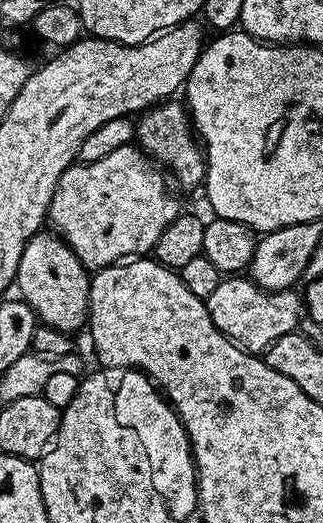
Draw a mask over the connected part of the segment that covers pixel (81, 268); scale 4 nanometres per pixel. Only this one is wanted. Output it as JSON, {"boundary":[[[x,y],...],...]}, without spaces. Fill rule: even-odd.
{"boundary":[[[38,232],[25,245],[23,256],[17,269],[16,289],[21,289],[20,297],[34,310],[44,325],[57,330],[77,332],[86,325],[89,317],[89,279],[86,263],[74,252],[72,245],[56,233]]]}

